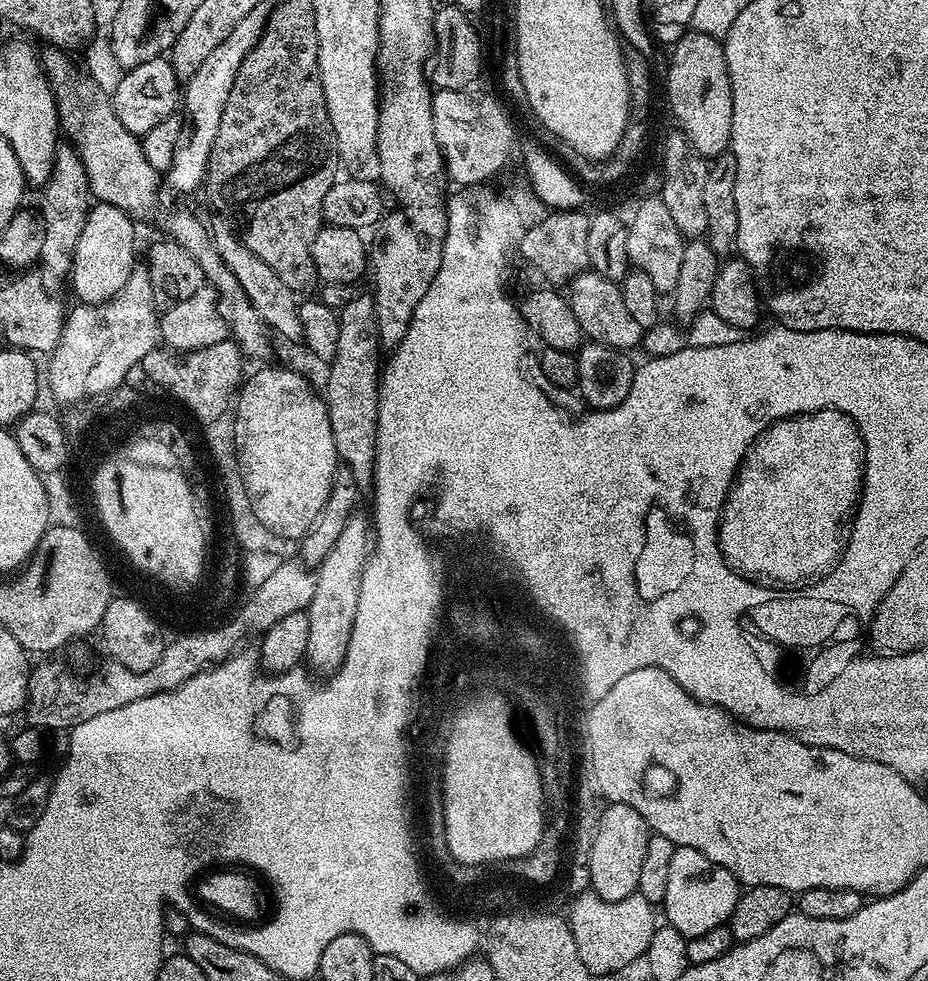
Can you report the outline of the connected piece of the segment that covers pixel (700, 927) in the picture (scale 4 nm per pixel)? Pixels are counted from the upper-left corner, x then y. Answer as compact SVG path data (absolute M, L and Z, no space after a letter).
M677 846L674 858L670 858L663 919L685 938L698 938L698 934L723 928L731 921L741 891L742 885L733 872L718 866L718 862L710 862L710 858L698 850Z

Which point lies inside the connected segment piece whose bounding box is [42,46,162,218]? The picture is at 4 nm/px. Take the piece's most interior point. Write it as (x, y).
(115, 164)

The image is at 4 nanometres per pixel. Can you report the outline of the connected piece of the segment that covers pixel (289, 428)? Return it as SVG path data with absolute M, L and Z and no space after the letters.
M260 368L235 393L233 434L242 482L258 522L285 541L299 541L318 518L322 506L326 506L332 476L338 467L334 434L330 434L330 414L323 395L315 392L307 378L292 368Z

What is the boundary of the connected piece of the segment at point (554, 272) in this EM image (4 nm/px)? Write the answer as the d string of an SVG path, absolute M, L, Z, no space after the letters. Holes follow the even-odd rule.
M552 210L537 224L523 229L518 241L518 252L536 272L545 276L552 286L564 286L589 267L586 254L586 234L590 234L590 216L584 210ZM564 284L564 285L560 285Z

